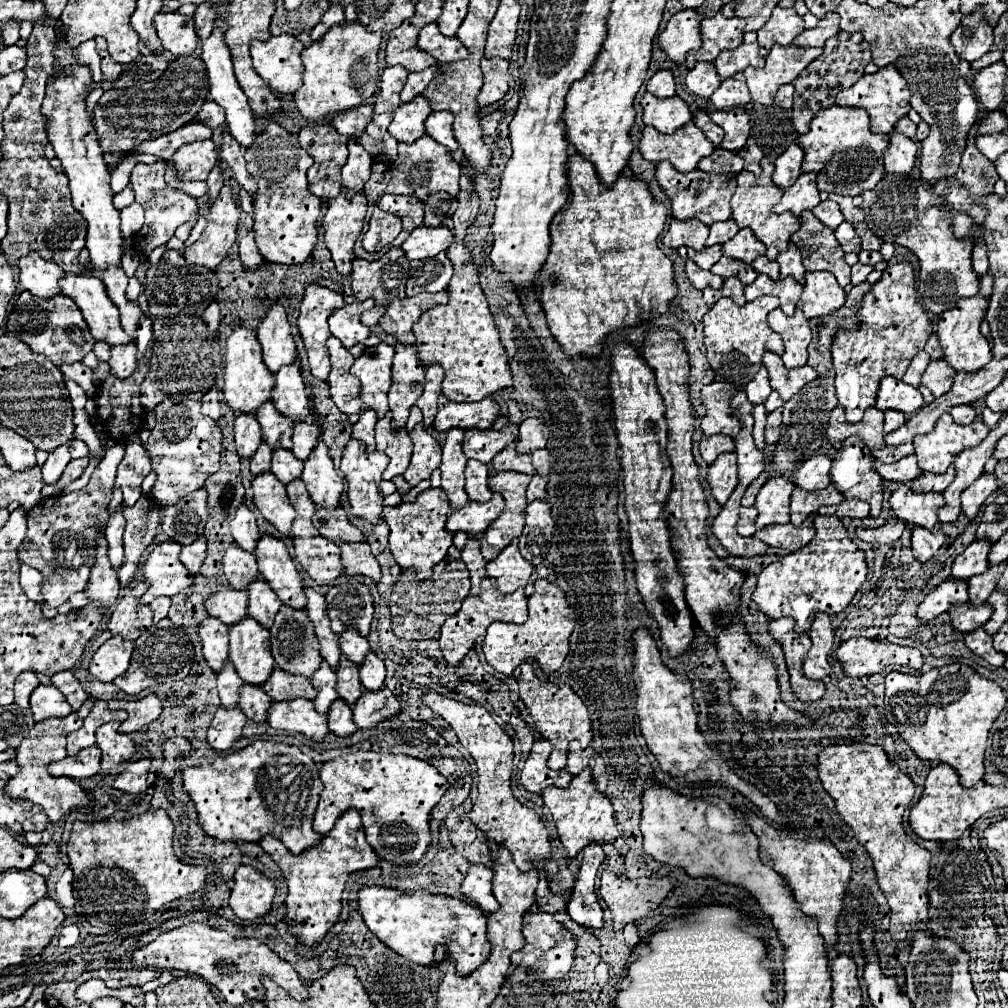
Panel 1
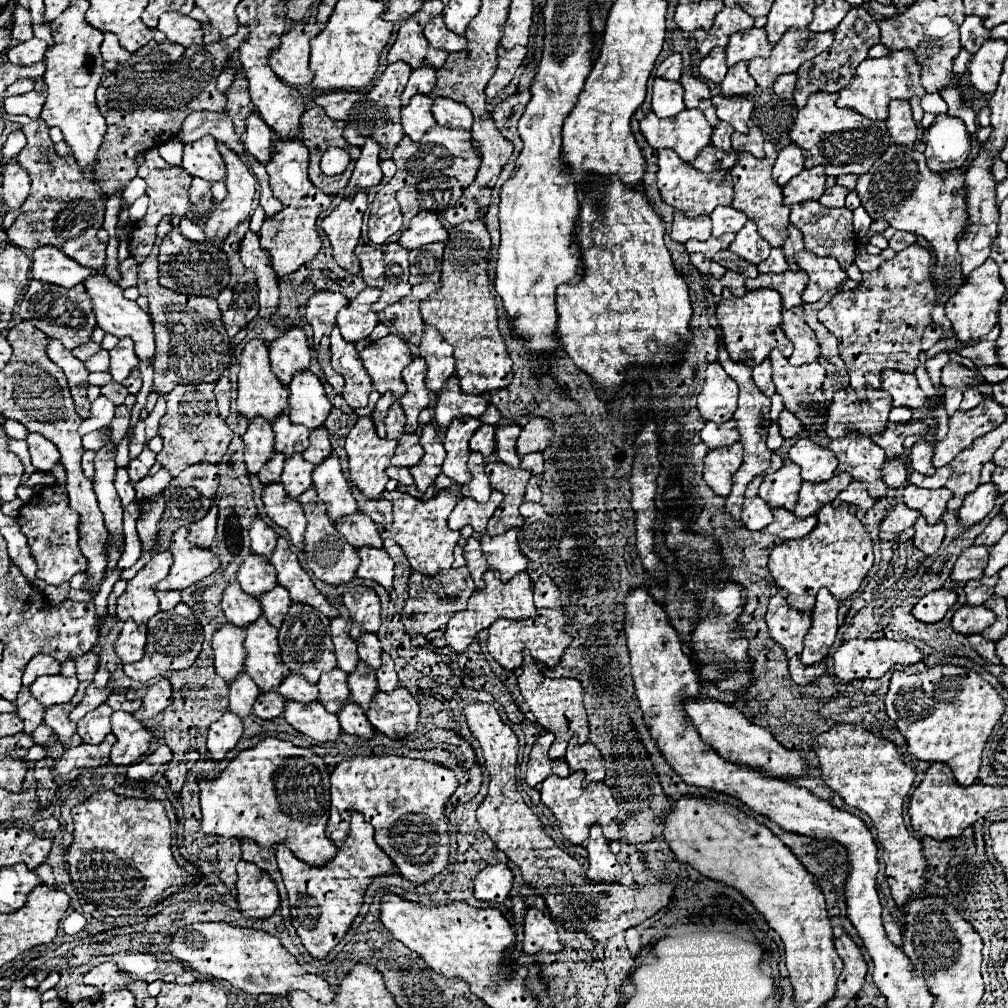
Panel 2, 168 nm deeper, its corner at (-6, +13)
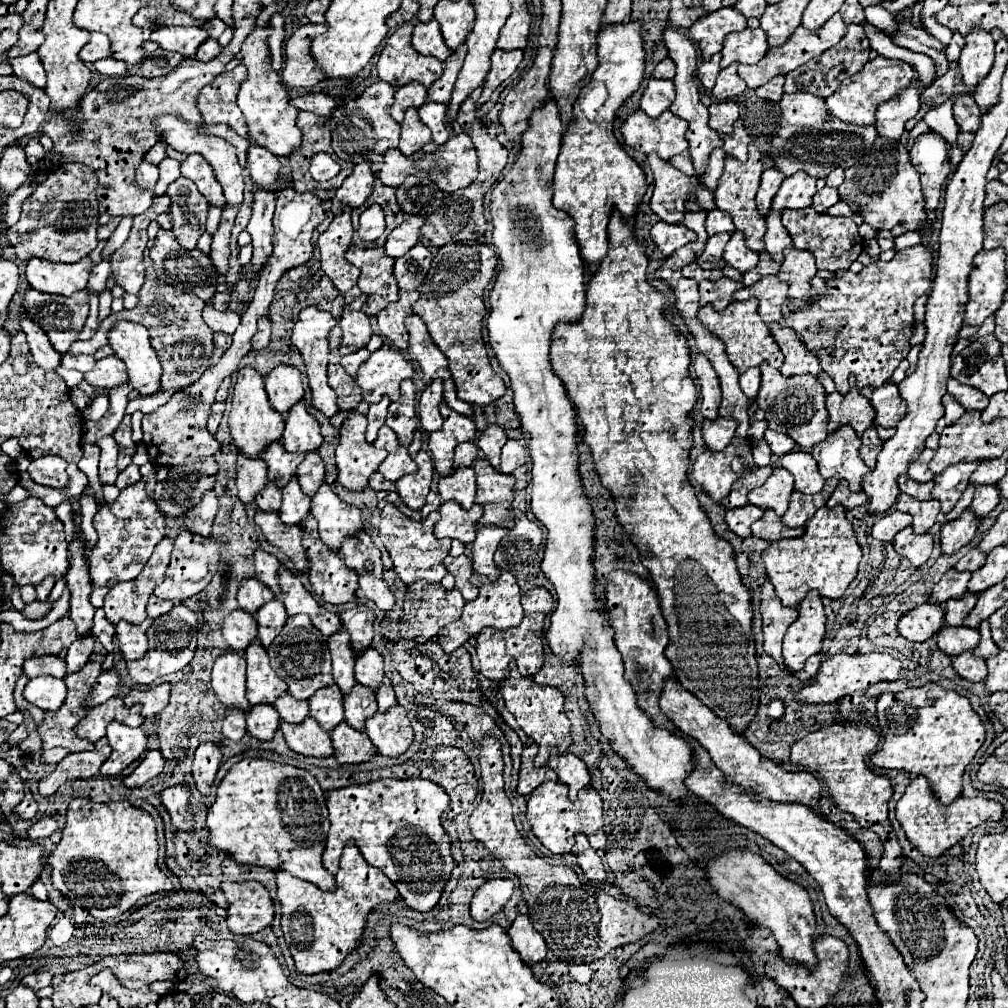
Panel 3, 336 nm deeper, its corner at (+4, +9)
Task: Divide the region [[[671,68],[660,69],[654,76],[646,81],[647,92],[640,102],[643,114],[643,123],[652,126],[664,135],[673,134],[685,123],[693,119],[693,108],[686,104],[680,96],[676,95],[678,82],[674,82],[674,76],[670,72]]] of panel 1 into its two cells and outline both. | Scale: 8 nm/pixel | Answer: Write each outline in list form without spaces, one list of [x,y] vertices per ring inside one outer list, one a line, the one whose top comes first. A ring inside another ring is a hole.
[[[671,68],[660,69],[654,76],[646,81],[648,92],[659,98],[668,98],[676,95],[678,82],[674,82],[674,76],[670,72]]]
[[[647,91],[641,100],[643,123],[664,135],[673,134],[693,119],[693,108],[680,96],[659,98]]]

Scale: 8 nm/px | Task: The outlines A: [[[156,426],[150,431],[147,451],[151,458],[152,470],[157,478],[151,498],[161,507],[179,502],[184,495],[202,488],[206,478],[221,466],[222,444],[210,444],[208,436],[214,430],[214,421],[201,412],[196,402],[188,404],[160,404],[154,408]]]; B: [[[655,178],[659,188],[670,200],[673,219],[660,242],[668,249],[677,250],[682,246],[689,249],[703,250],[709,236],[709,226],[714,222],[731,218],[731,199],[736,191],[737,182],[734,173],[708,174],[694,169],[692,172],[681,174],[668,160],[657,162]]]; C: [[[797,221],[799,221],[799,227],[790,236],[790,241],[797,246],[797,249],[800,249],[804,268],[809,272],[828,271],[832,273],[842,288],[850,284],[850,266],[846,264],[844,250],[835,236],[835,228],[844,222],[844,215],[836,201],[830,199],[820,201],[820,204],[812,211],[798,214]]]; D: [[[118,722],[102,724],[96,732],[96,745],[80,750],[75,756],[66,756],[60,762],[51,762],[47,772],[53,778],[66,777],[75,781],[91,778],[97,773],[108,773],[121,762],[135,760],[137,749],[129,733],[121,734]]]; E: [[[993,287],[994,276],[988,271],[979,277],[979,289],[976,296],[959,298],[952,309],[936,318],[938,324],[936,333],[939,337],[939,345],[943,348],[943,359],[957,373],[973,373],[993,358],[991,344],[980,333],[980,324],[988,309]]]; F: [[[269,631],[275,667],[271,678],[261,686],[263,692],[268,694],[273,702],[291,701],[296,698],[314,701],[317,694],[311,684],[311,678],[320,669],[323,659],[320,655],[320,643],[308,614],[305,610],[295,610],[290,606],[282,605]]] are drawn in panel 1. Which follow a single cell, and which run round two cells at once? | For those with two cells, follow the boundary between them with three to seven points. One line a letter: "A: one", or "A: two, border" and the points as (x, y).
A: one
B: two, border (673, 219), (693, 218), (701, 221), (708, 227)
C: two, border (810, 211), (822, 221), (834, 230)
D: two, border (97, 744), (100, 751), (101, 771)
E: one
F: two, border (275, 665), (285, 671), (294, 673), (297, 676), (307, 677), (310, 680)

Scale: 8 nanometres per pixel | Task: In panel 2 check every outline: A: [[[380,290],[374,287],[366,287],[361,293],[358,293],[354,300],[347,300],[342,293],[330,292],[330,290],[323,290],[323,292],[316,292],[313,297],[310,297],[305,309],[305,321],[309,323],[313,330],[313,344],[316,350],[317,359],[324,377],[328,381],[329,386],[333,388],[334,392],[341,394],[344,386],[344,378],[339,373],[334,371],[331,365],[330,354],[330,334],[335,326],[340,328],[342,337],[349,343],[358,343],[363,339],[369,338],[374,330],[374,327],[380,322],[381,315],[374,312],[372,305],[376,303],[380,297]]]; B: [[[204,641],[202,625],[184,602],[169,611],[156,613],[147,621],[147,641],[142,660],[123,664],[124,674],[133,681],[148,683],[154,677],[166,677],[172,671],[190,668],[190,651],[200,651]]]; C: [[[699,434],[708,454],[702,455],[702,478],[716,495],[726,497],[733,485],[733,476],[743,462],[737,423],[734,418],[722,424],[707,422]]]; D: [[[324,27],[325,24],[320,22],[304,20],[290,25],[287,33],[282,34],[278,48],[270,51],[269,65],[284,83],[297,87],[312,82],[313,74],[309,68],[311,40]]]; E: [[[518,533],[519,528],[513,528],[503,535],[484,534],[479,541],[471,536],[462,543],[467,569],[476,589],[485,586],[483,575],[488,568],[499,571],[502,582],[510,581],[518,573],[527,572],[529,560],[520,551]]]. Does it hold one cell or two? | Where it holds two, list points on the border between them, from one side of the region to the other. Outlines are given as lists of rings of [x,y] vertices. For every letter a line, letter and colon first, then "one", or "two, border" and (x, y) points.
A: two, border (349, 300), (337, 313), (335, 318), (336, 325)
B: one
C: two, border (738, 442), (722, 446), (706, 450)
D: one
E: two, border (479, 540), (481, 550), (489, 567)

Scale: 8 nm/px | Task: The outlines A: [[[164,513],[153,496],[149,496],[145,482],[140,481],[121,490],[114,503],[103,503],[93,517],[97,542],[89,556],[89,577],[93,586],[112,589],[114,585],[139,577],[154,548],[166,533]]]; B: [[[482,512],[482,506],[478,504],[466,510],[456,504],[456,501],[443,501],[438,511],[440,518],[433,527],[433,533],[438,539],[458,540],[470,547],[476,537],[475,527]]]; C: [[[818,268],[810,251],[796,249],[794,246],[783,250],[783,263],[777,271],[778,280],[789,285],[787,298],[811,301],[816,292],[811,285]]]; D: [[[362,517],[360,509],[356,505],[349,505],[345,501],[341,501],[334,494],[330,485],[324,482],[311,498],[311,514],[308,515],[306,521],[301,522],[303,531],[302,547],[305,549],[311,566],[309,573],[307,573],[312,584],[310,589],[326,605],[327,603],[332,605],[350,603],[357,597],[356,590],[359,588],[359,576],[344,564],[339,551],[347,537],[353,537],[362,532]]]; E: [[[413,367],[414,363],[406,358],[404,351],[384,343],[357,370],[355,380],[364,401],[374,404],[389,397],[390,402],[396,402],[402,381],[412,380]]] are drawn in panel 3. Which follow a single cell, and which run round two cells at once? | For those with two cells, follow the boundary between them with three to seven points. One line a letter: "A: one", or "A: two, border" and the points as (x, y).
A: one
B: one
C: one
D: two, border (311, 514), (316, 522), (319, 538), (330, 549), (338, 552)
E: one

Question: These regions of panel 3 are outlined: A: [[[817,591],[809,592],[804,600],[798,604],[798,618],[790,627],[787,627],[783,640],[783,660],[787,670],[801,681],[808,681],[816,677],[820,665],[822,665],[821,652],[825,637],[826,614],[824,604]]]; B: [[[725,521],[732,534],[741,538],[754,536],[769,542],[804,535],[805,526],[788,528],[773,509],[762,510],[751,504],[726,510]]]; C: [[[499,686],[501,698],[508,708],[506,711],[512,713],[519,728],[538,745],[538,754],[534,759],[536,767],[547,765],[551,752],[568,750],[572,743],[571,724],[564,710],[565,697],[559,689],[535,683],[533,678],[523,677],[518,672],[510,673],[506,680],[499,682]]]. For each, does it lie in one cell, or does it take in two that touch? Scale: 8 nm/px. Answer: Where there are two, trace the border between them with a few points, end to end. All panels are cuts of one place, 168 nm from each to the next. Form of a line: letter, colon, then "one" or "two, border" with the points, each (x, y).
A: two, border (820, 653), (812, 654), (803, 663), (803, 667), (793, 673)
B: two, border (764, 510), (759, 519), (749, 527), (752, 535)
C: one

